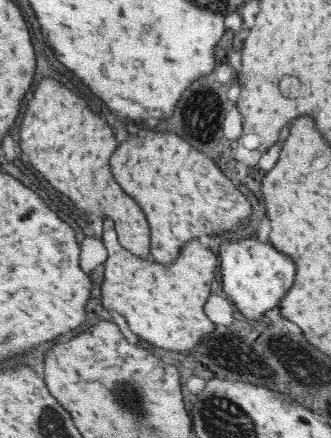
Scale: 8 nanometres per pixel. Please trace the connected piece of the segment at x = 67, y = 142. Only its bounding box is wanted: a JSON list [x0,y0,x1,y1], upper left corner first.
[20,78,151,258]

